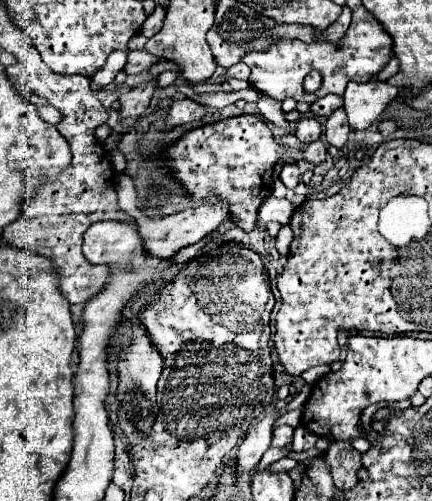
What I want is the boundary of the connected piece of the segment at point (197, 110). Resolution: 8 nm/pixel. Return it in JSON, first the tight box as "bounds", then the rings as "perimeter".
{"bounds":[165,97,205,131],"perimeter":[[[187,97],[183,99],[175,99],[171,105],[169,105],[169,113],[167,113],[167,121],[165,121],[165,131],[171,131],[175,129],[177,125],[183,125],[183,123],[191,123],[191,121],[197,121],[205,115],[205,105],[199,105]]]}

